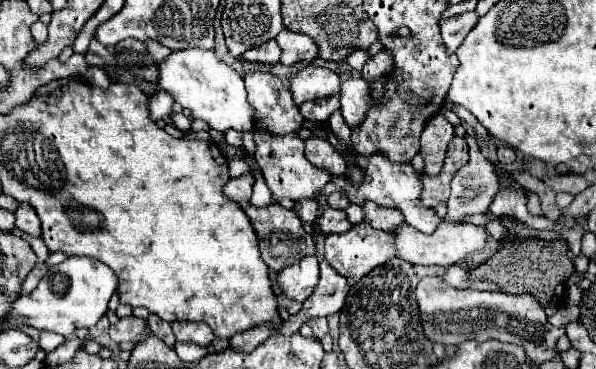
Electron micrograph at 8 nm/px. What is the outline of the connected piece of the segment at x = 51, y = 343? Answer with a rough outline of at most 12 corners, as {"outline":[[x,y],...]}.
{"outline":[[41,333],[39,347],[45,353],[55,351],[65,343],[65,337],[49,333]]}

